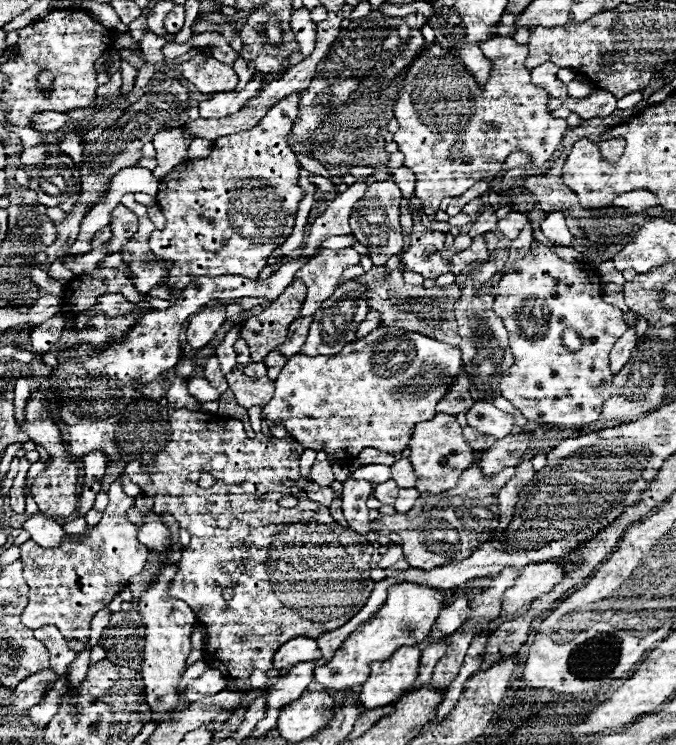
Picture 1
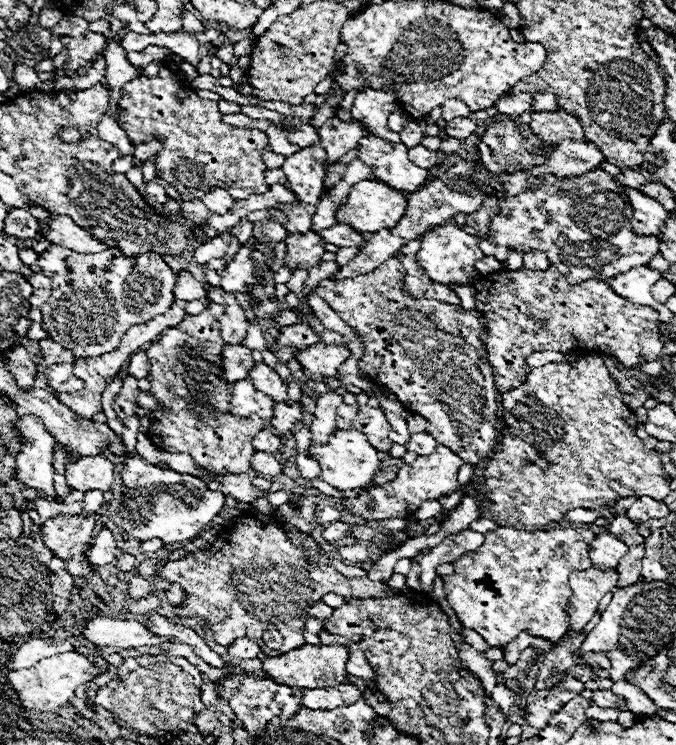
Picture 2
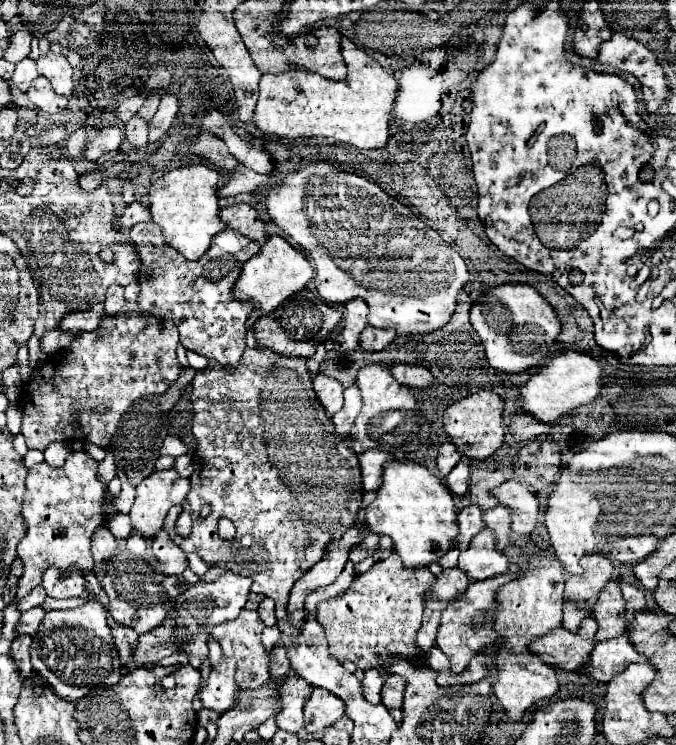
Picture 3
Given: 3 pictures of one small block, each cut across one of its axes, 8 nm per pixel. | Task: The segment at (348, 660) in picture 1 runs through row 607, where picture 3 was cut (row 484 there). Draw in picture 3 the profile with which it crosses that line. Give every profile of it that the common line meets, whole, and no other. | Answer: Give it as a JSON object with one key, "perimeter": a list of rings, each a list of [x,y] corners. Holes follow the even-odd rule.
{"perimeter":[[[410,460],[384,466],[378,498],[368,506],[366,524],[371,532],[390,536],[406,568],[424,568],[438,562],[458,538],[458,508],[450,490],[424,466]]]}

